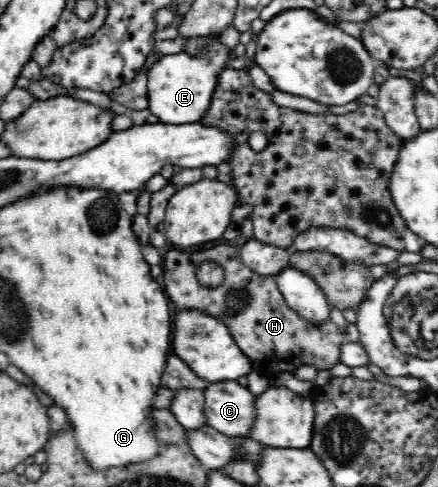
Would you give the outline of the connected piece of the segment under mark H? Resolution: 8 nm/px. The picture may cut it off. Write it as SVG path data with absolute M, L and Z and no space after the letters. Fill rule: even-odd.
M218 242L205 246L203 251L187 251L185 249L171 248L161 255L163 266L163 287L165 295L176 309L199 309L205 313L219 318L228 327L229 334L241 351L253 362L254 368L261 370L263 374L274 375L275 373L287 372L293 374L298 367L313 365L317 371L330 370L341 361L341 346L345 342L345 335L339 326L332 320L327 319L323 323L311 323L294 309L291 309L283 299L274 275L261 275L247 267L240 256L240 251L234 243ZM201 261L216 261L223 267L225 272L224 282L215 289L201 286L195 278L195 267Z

